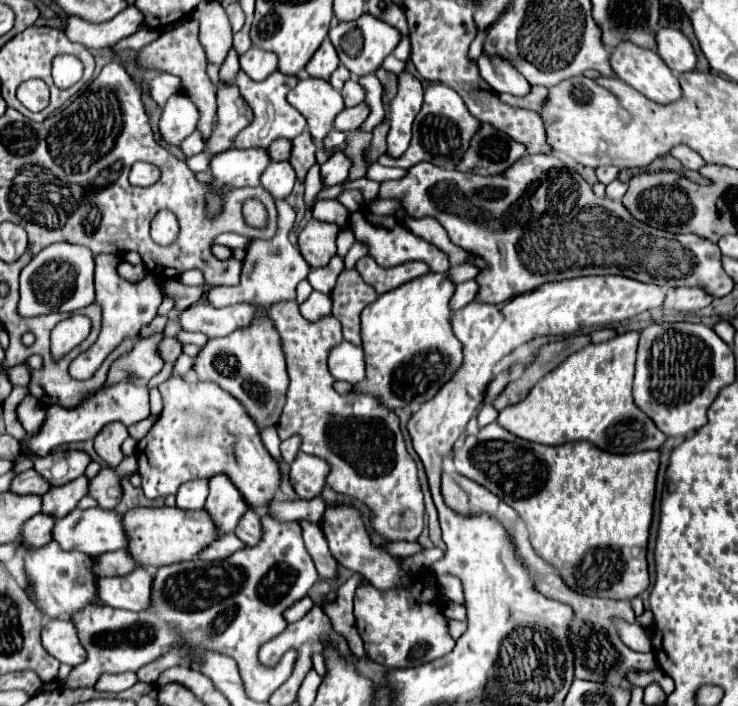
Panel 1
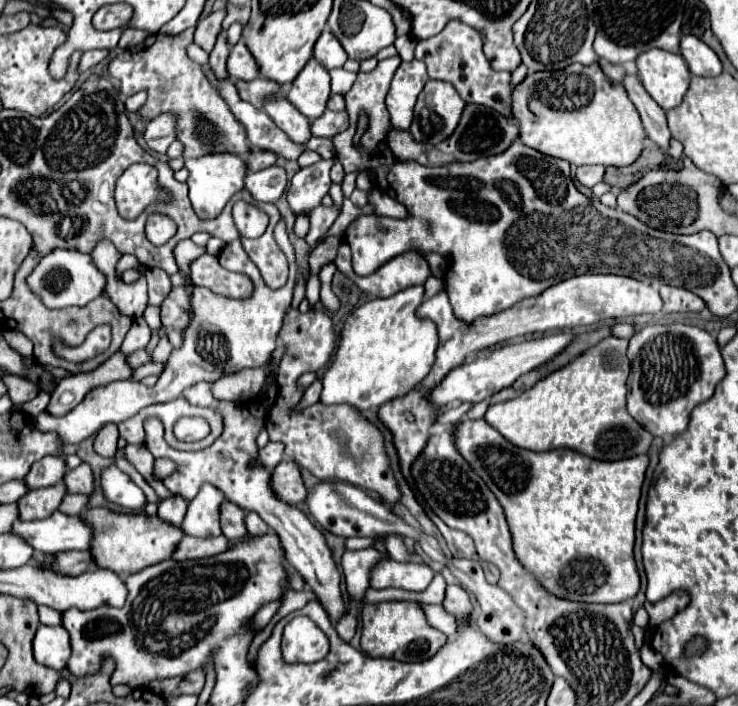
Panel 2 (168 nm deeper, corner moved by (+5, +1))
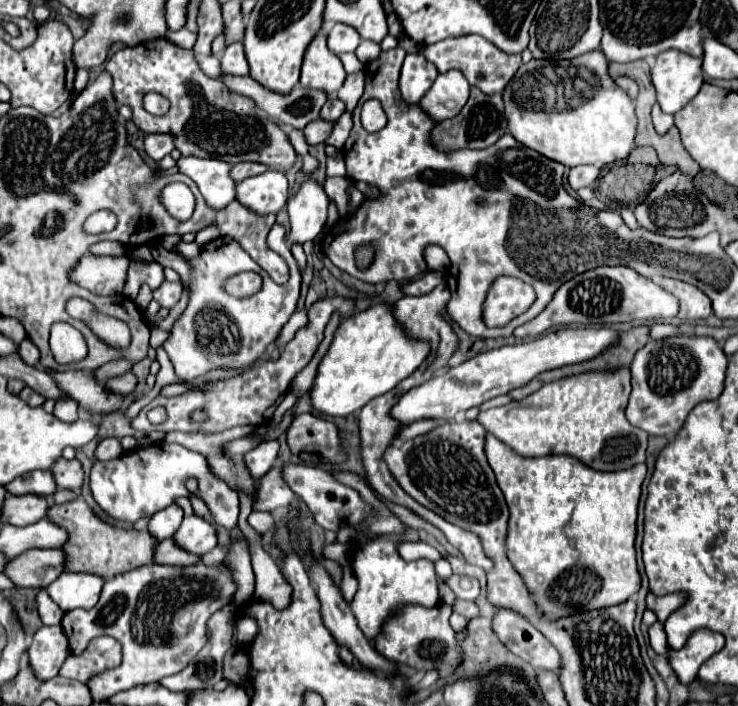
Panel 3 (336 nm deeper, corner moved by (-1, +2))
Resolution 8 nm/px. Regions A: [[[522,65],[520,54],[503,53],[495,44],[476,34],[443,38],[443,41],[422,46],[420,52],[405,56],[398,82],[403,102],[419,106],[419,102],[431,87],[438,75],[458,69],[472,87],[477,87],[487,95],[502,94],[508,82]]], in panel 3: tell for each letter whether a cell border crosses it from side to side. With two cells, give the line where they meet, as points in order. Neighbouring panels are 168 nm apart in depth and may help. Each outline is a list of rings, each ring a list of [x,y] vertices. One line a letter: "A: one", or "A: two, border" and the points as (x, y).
A: two, border (419, 52), (434, 65), (439, 74)

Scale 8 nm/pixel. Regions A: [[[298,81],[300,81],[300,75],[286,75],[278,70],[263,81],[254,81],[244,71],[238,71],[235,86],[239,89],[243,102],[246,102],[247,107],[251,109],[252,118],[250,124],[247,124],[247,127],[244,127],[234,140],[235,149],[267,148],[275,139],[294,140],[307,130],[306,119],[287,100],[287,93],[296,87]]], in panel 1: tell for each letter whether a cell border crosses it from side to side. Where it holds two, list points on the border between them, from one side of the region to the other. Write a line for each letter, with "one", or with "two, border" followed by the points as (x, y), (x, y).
A: one

